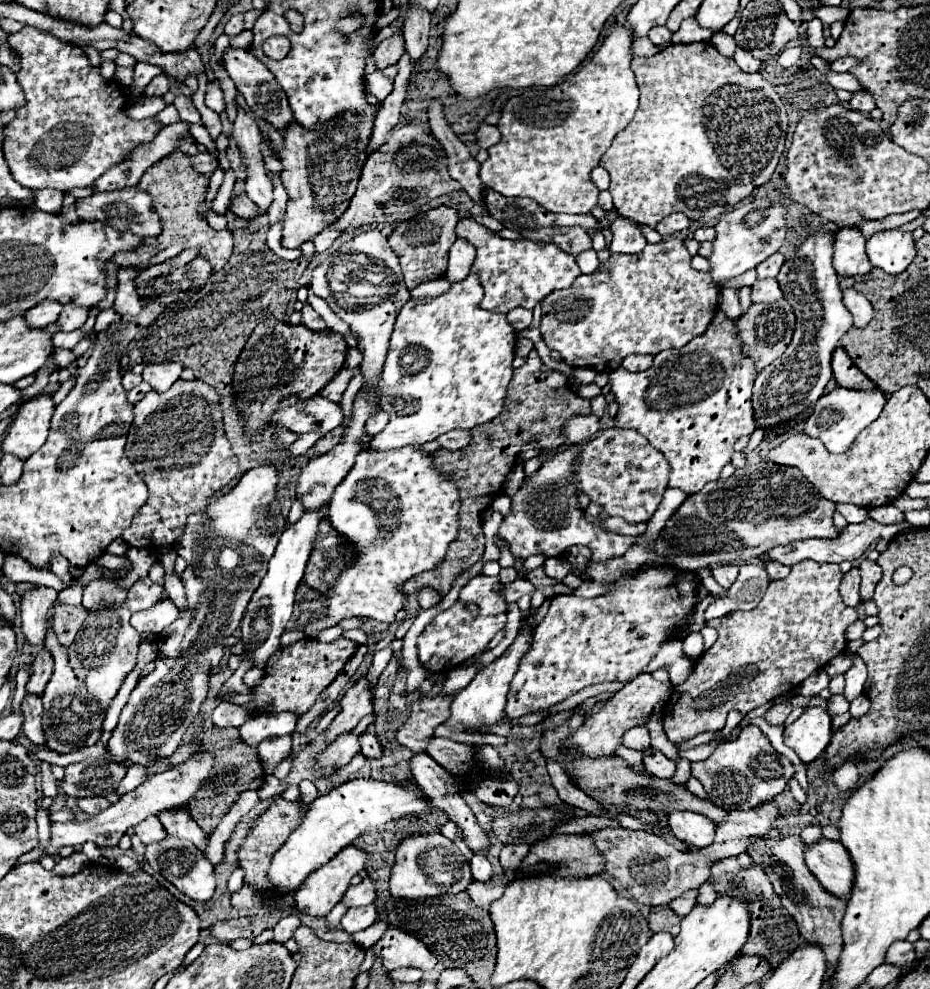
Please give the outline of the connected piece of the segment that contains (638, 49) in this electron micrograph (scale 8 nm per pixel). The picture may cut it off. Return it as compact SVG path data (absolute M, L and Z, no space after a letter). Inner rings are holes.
M639 37L639 39L635 39L633 41L633 45L631 45L631 51L633 51L633 55L635 57L639 57L639 55L655 55L659 49L647 39L647 37Z

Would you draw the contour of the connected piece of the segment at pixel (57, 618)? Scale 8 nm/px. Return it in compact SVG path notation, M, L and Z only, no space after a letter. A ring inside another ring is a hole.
M55 601L51 605L51 613L53 613L53 631L59 643L63 647L69 647L77 631L81 629L85 617L89 615L89 611L83 605L64 605Z

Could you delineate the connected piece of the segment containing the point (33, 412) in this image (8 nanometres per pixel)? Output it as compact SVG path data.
M45 393L23 403L9 431L3 435L3 441L1 441L3 453L17 455L21 461L25 461L39 447L43 447L49 433L53 407L55 407L53 399Z

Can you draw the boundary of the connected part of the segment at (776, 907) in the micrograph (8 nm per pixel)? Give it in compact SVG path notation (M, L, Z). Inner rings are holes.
M727 857L727 859L717 861L711 867L711 881L715 885L715 891L717 893L725 891L725 887L729 885L729 879L741 879L741 883L745 883L745 895L749 895L749 903L751 903L751 911L753 911L751 933L749 933L749 939L747 939L745 947L741 949L741 953L743 955L757 955L757 957L765 959L771 965L771 971L775 971L799 947L795 943L785 941L785 939L799 939L795 919L789 915L789 911L777 899L765 871L761 871L761 867L755 867L755 863L745 869L745 867L737 867L735 857Z

